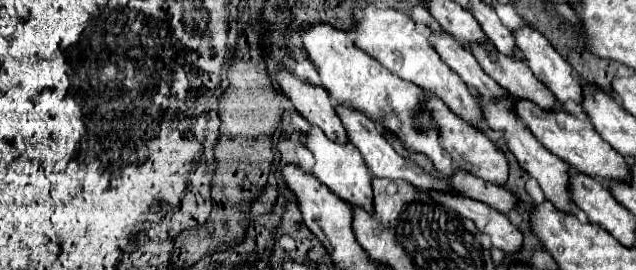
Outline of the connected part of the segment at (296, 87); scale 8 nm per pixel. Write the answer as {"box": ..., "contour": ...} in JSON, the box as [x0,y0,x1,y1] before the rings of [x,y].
{"box":[278,66,348,144],"contour":[[[282,66],[278,68],[278,82],[282,92],[292,100],[300,116],[304,116],[312,126],[318,126],[330,140],[338,144],[348,142],[346,128],[332,106],[332,98],[324,88],[306,82],[302,84]]]}

